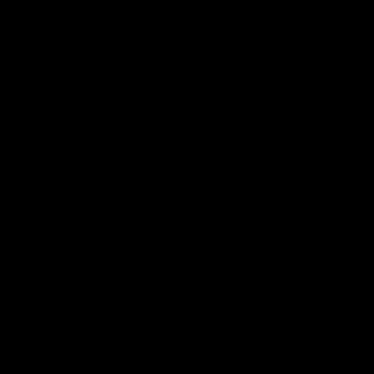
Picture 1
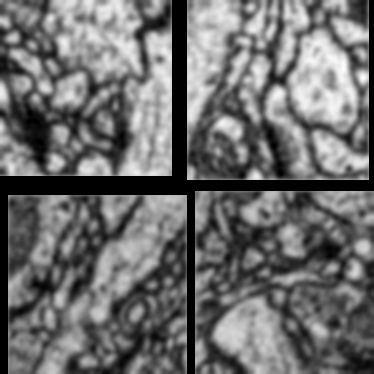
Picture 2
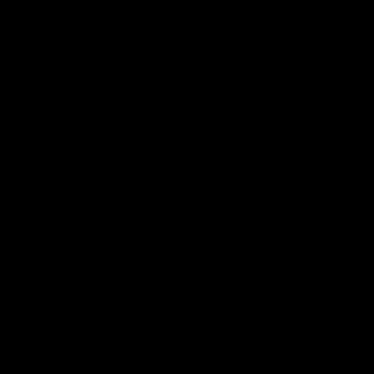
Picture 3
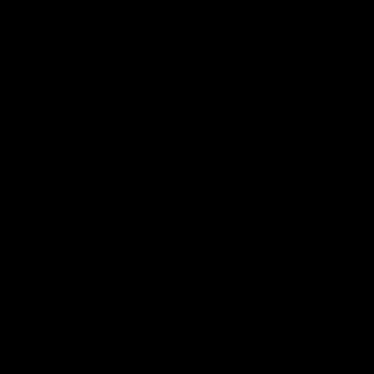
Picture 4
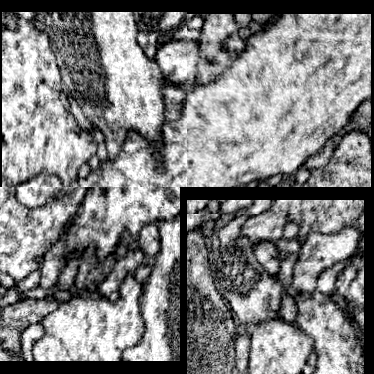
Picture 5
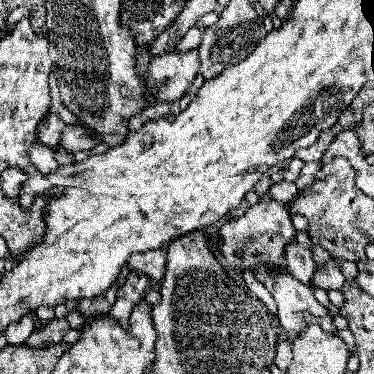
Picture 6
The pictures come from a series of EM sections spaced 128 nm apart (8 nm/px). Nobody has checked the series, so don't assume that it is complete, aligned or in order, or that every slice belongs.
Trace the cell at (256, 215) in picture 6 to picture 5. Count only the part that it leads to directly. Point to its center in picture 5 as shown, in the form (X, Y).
(266, 226)

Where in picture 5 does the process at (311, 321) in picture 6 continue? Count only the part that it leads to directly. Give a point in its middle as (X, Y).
(254, 297)

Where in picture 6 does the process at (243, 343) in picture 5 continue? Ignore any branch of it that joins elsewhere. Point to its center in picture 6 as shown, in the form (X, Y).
(285, 352)

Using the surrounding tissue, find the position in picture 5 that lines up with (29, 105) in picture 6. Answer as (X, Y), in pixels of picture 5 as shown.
(50, 109)

